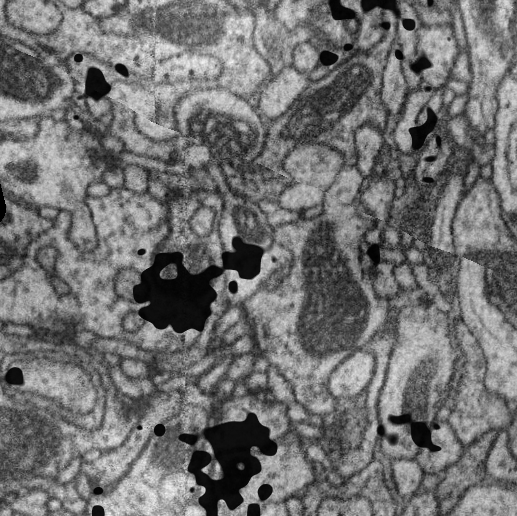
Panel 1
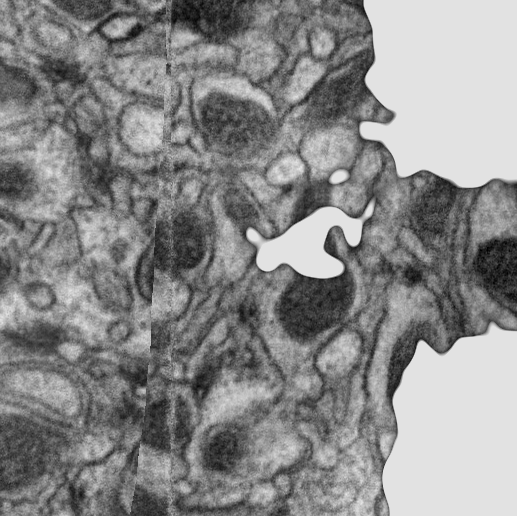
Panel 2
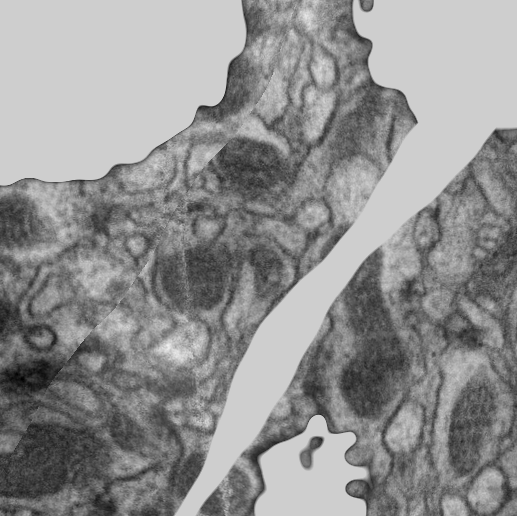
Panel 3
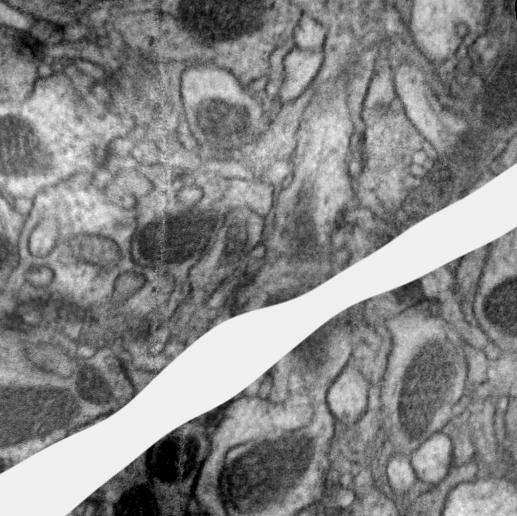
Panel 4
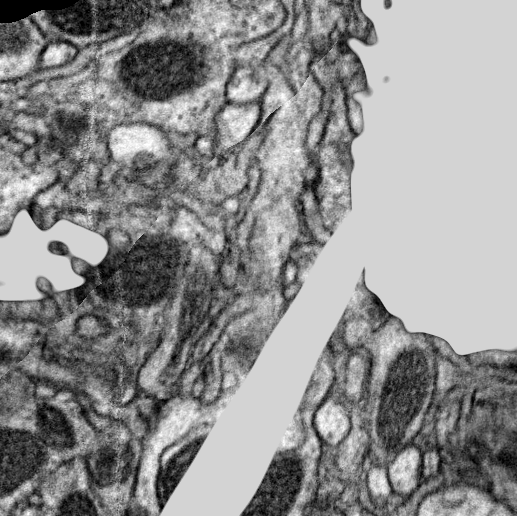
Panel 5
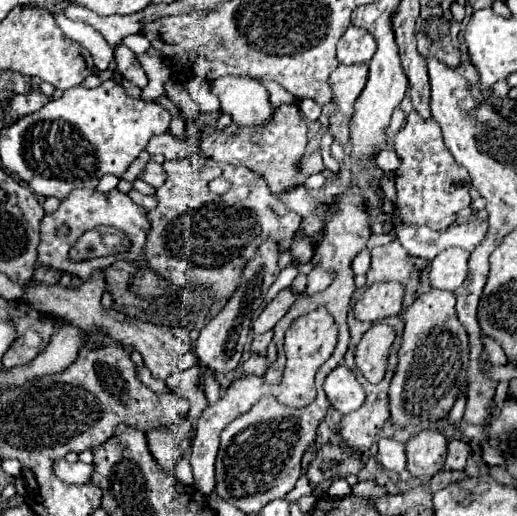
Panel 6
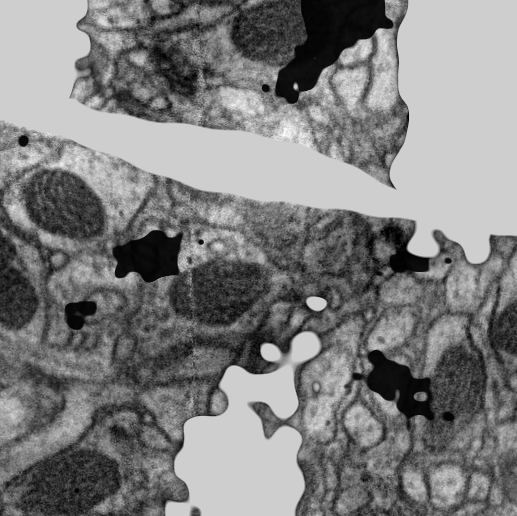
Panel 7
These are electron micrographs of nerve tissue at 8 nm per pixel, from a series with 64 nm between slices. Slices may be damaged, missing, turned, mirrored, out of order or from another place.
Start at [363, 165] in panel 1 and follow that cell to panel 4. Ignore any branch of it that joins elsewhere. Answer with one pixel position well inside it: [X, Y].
[381, 89]

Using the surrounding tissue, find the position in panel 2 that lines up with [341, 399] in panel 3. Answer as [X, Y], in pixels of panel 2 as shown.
[275, 322]

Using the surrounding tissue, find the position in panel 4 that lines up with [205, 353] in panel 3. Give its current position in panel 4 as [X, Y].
[167, 301]

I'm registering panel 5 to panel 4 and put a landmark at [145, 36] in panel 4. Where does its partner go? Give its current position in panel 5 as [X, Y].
[80, 102]

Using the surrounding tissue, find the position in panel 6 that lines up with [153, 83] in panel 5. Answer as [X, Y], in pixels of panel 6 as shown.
[264, 37]

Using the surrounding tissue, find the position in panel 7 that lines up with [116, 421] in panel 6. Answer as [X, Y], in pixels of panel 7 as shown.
[135, 486]

